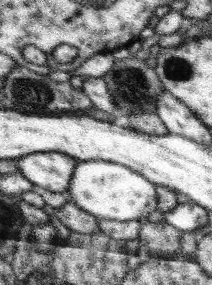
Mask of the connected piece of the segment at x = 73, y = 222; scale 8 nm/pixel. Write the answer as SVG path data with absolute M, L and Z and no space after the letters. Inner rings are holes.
M67 191L63 192L63 195L67 201L62 207L53 208L46 204L42 207L42 210L44 210L47 215L57 217L57 219L70 230L81 233L99 233L100 227L96 216L87 213L75 204L74 201L70 199Z

